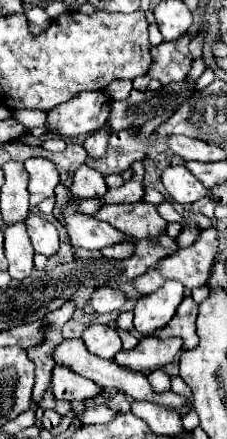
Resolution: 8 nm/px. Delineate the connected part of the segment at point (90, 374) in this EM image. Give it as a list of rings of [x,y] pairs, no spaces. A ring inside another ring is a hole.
[[[64,339],[62,343],[58,343],[52,349],[52,359],[54,359],[56,365],[64,365],[66,369],[72,369],[74,373],[78,373],[78,375],[94,381],[100,387],[116,389],[116,391],[120,391],[120,393],[124,393],[124,395],[128,395],[128,397],[132,397],[136,401],[150,401],[150,403],[156,403],[160,407],[172,409],[176,413],[180,413],[180,415],[184,415],[186,409],[188,409],[188,399],[186,397],[182,397],[182,395],[178,395],[174,391],[162,391],[162,393],[154,391],[152,385],[150,385],[150,381],[148,381],[148,377],[144,373],[118,367],[114,361],[108,361],[108,359],[102,359],[102,357],[96,357],[96,355],[88,353],[88,349],[84,347],[82,339]]]

